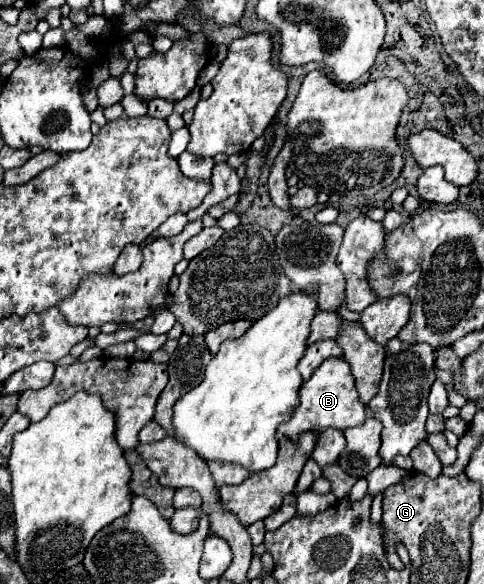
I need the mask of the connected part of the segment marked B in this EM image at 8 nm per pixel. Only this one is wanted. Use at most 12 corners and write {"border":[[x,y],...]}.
{"border":[[328,358],[300,388],[278,434],[346,430],[366,420],[344,358]]}

